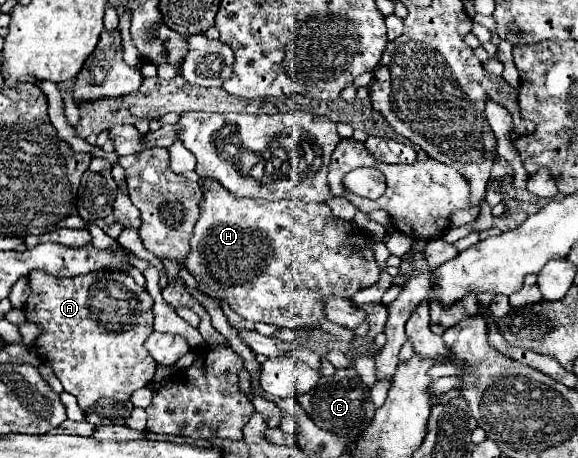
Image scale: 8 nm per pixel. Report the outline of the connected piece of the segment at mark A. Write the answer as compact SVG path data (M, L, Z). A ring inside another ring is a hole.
M35 270L35 274L29 274L29 286L31 294L25 302L25 318L29 324L35 324L41 330L33 348L43 362L53 366L55 376L63 384L63 390L77 398L83 414L93 404L97 404L99 398L129 400L135 390L151 384L157 364L153 362L151 354L147 354L143 344L153 332L153 298L145 298L143 288L137 284L123 284L137 296L139 308L135 308L131 306L129 298L111 298L111 280L103 280L99 276L55 278Z

